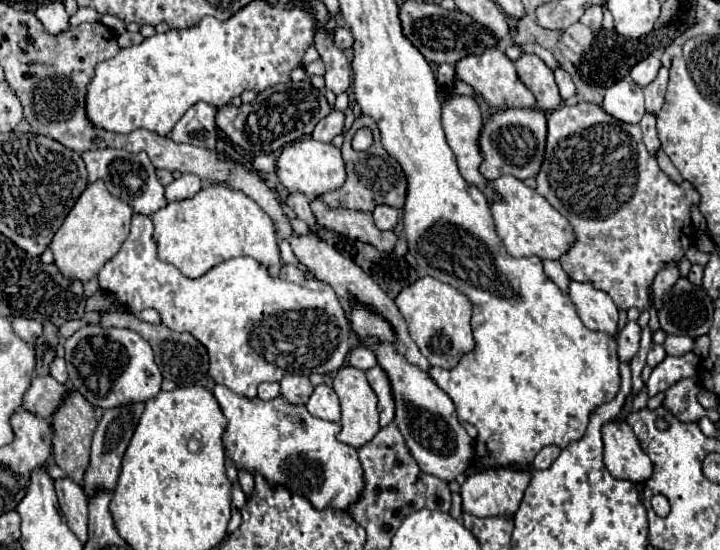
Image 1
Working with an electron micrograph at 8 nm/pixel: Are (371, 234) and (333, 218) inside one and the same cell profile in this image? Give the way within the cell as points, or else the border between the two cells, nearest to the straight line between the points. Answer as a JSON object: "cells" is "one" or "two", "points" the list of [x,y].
{"cells":"one","points":[[355,219]]}

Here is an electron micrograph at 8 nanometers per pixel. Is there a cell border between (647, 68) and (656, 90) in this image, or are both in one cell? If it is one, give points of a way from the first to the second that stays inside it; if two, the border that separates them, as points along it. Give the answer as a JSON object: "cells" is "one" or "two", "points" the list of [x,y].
{"cells":"two","points":[[643,88],[647,87],[650,83],[652,83],[654,79],[656,79],[658,73],[660,72],[660,69],[663,67]]}

